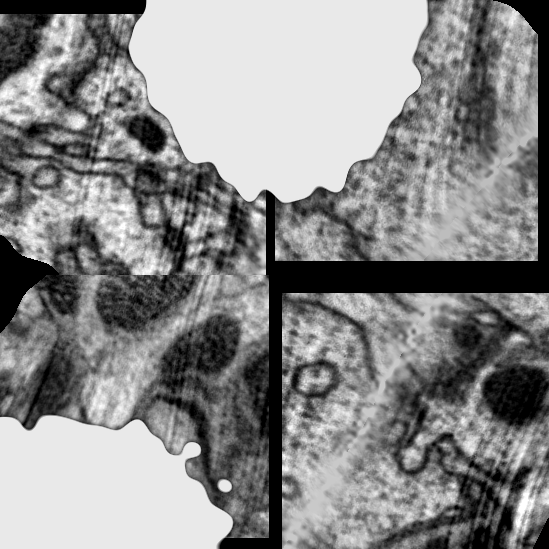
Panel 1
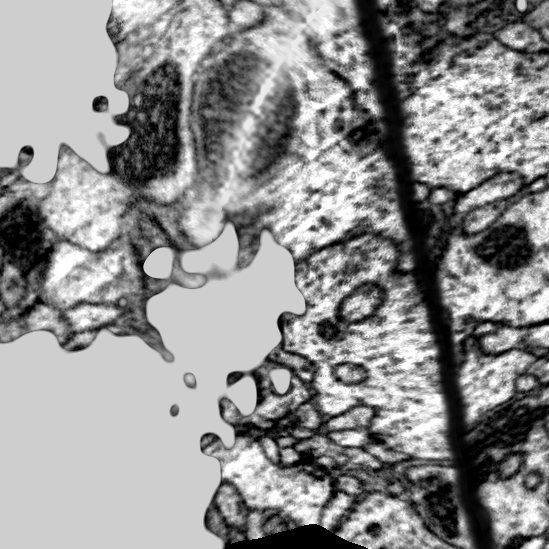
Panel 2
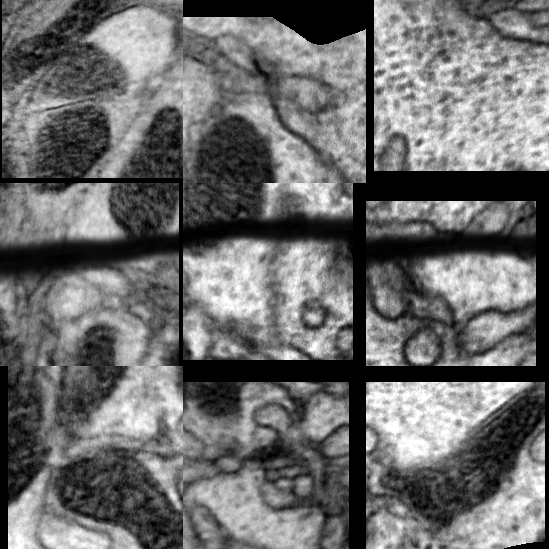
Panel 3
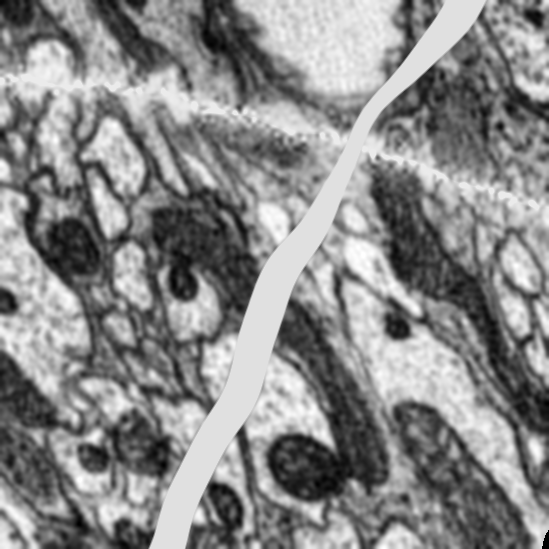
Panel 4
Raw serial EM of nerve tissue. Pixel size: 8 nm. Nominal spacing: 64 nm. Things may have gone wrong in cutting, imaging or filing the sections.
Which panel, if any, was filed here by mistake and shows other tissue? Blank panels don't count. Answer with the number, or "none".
4

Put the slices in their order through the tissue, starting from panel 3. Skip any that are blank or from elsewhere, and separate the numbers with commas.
3, 2, 1

